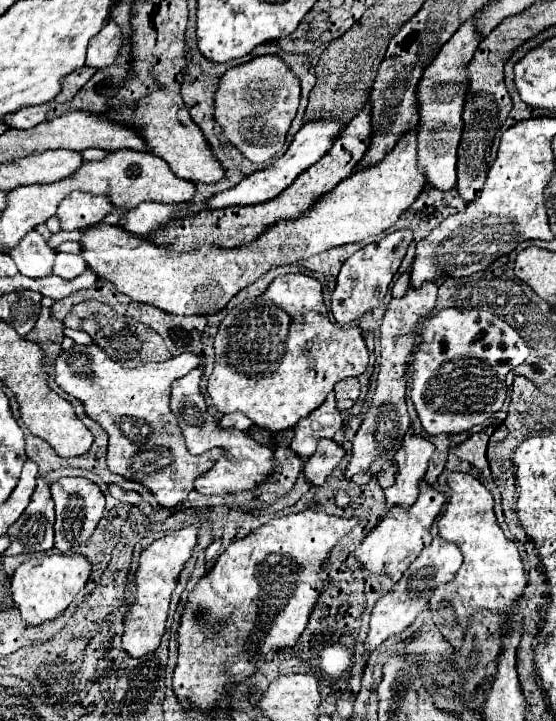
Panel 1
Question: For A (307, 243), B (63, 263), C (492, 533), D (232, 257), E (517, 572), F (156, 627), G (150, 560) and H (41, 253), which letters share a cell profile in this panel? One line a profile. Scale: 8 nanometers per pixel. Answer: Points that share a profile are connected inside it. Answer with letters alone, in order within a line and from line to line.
A D
B
C E
F G
H

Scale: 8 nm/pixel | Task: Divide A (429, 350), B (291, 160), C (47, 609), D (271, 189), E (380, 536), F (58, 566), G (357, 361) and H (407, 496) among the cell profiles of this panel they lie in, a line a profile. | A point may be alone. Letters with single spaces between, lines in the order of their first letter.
A
B D
C F
E
G
H

